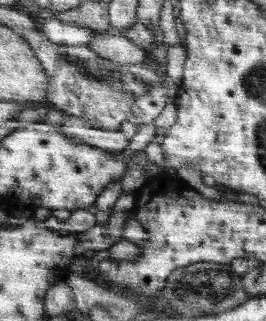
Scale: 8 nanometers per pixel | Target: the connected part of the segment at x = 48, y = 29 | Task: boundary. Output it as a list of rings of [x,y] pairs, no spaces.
[[[60,18],[48,19],[42,22],[42,27],[53,42],[62,45],[85,46],[90,44],[97,34],[92,28],[66,23]]]

